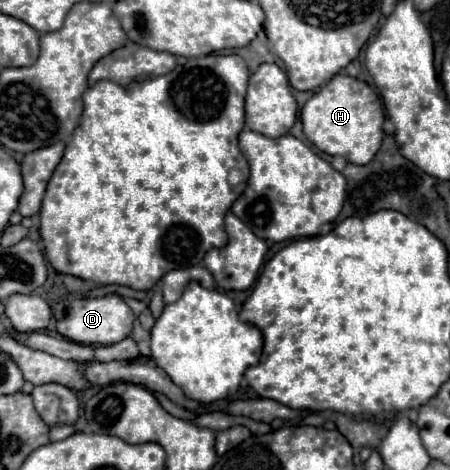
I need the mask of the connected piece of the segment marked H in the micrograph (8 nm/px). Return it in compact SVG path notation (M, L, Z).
M334 75L320 87L300 111L304 135L308 141L328 155L342 155L354 165L366 165L378 153L384 139L384 107L378 93L366 83L350 75Z

